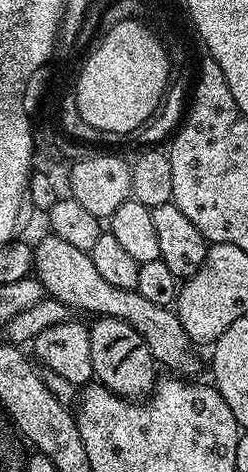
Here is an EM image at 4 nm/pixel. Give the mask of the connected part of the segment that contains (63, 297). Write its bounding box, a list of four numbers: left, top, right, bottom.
[33,234,201,378]

